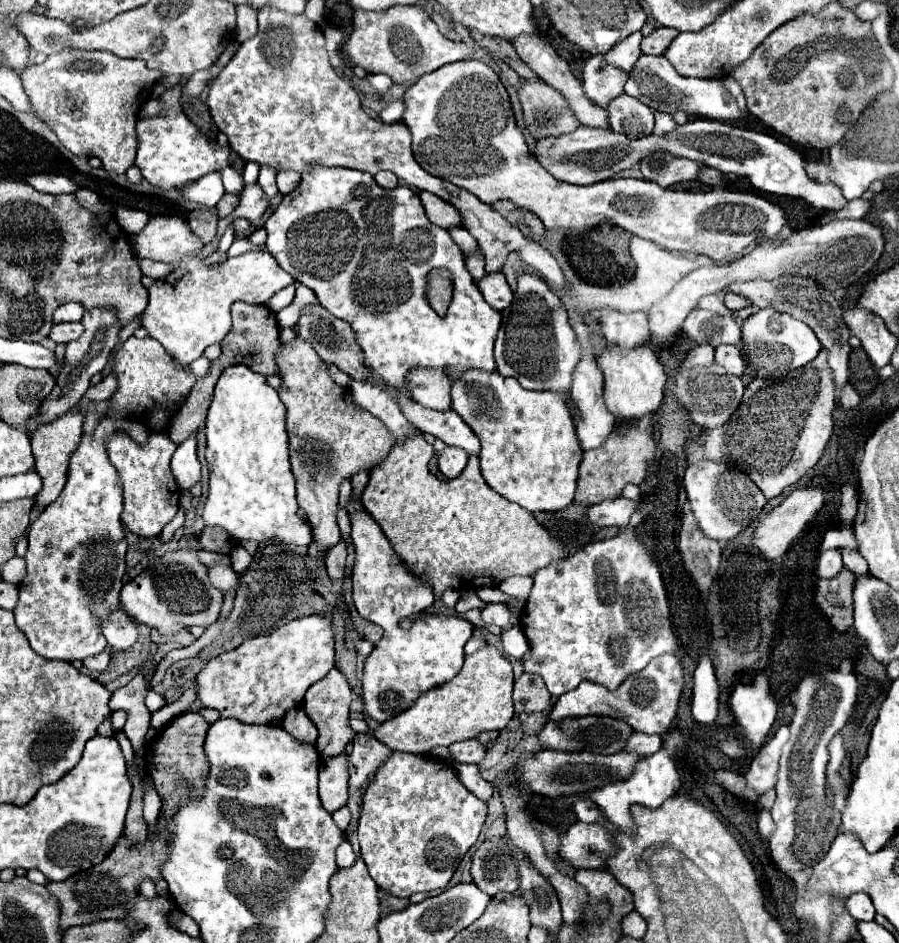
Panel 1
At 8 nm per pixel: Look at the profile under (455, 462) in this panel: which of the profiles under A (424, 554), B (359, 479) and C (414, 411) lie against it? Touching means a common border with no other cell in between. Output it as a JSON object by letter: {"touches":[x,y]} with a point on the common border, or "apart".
{"A":{"touches":[462,471]},"B":"apart","C":{"touches":[458,447]}}

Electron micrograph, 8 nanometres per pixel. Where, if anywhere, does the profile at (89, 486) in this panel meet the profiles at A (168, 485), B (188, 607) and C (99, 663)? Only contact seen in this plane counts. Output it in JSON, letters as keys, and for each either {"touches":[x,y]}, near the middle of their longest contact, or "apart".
{"A":{"touches":[118,476]},"B":{"touches":[118,596]},"C":{"touches":[94,654]}}

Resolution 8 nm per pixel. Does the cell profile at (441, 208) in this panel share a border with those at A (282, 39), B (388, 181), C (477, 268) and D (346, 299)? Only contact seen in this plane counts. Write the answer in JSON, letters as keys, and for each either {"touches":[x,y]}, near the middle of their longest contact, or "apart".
{"A":{"touches":[445,201]},"B":"apart","C":"apart","D":{"touches":[427,216]}}

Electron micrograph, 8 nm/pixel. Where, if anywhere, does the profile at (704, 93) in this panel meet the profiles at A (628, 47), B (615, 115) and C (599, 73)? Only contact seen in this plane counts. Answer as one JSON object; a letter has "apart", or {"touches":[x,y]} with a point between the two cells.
{"A":{"touches":[635,63]},"B":{"touches":[639,100]},"C":{"touches":[625,82]}}

